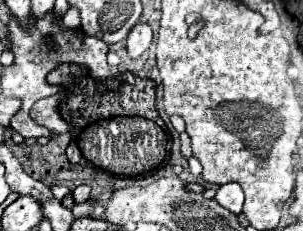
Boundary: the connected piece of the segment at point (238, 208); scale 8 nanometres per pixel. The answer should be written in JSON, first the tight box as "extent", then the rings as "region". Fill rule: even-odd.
{"extent":[216,184,244,214],"region":[[[224,184],[218,188],[216,194],[216,202],[224,208],[228,208],[234,214],[242,212],[242,204],[244,204],[244,192],[238,184]]]}

